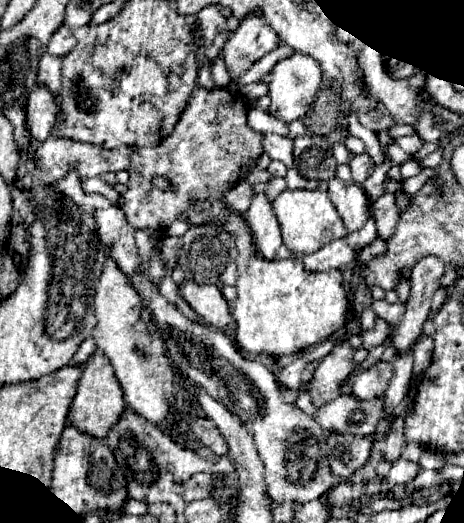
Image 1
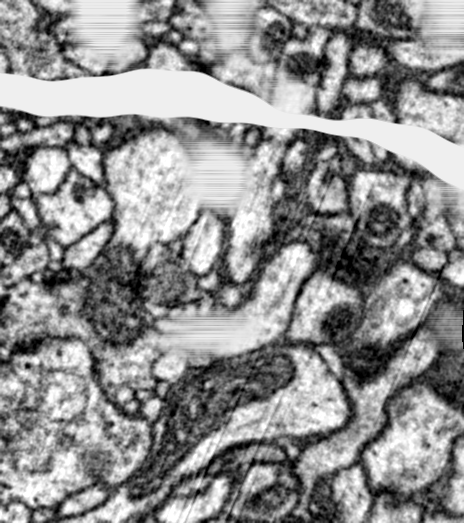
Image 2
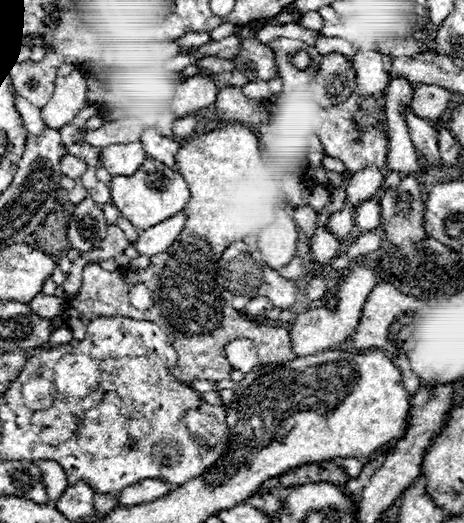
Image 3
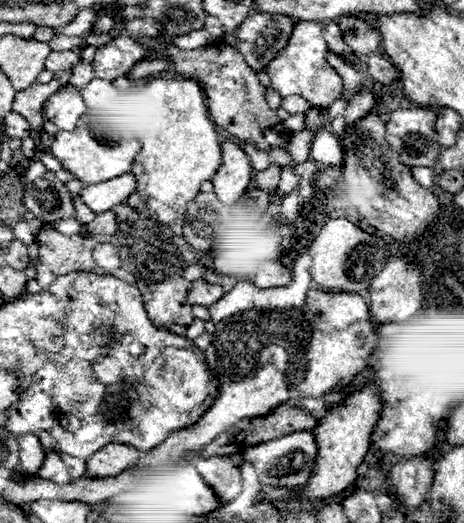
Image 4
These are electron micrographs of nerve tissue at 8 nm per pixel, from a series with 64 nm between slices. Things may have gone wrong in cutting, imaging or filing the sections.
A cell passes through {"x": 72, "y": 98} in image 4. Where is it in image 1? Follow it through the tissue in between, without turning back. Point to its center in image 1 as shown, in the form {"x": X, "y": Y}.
{"x": 353, "y": 206}

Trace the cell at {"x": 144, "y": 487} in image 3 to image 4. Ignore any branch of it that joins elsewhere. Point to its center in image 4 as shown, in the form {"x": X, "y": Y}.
{"x": 115, "y": 459}

